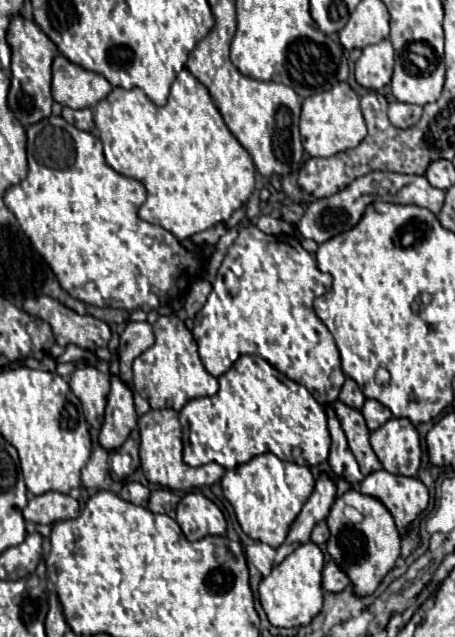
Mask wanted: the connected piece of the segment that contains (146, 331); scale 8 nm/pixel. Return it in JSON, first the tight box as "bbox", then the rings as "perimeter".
{"bbox":[119,321,155,385],"perimeter":[[[131,321],[127,323],[127,327],[119,339],[119,363],[121,363],[119,375],[125,383],[131,385],[131,379],[133,379],[131,363],[135,361],[135,357],[139,357],[139,353],[149,349],[153,345],[153,341],[155,341],[153,329],[147,321],[145,323],[131,323]]]}

